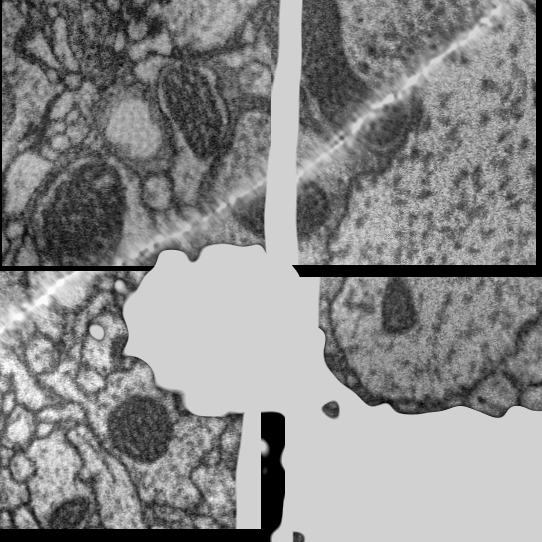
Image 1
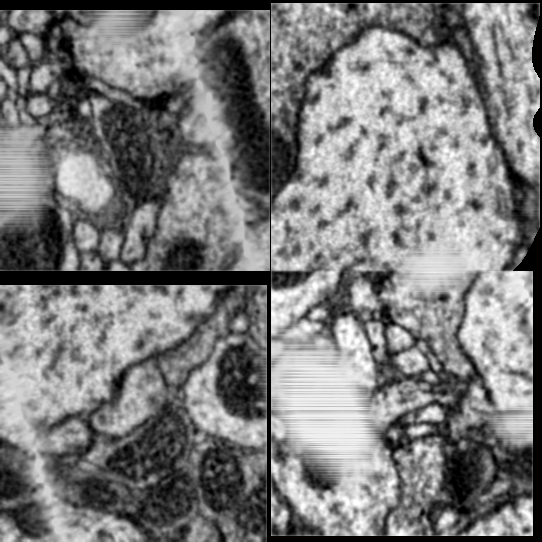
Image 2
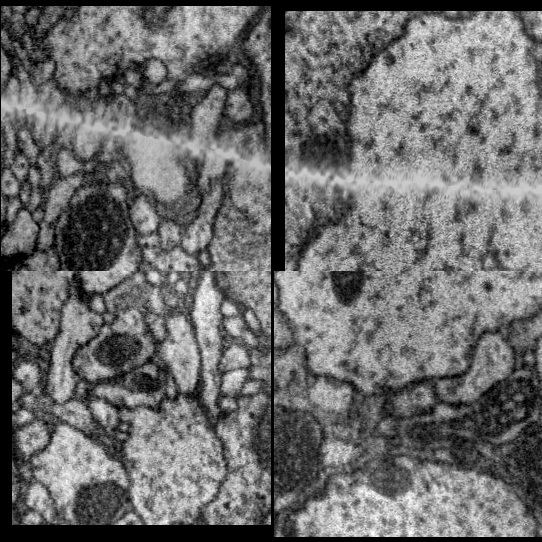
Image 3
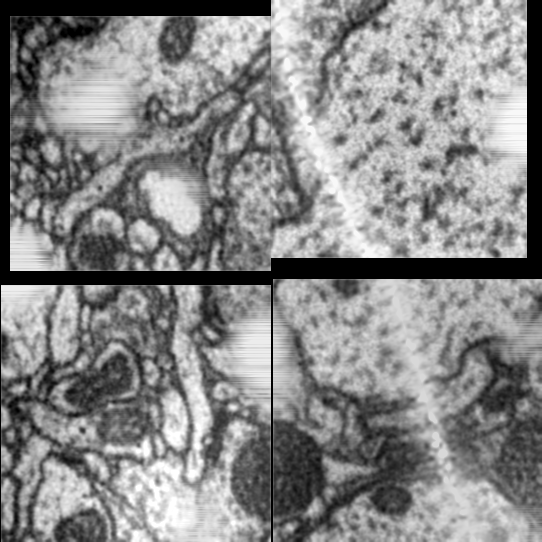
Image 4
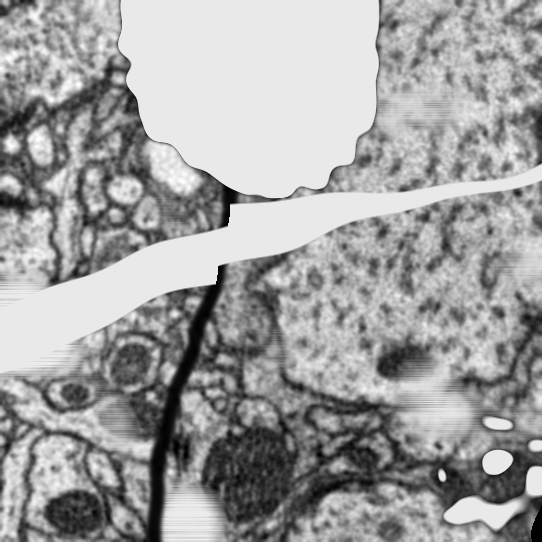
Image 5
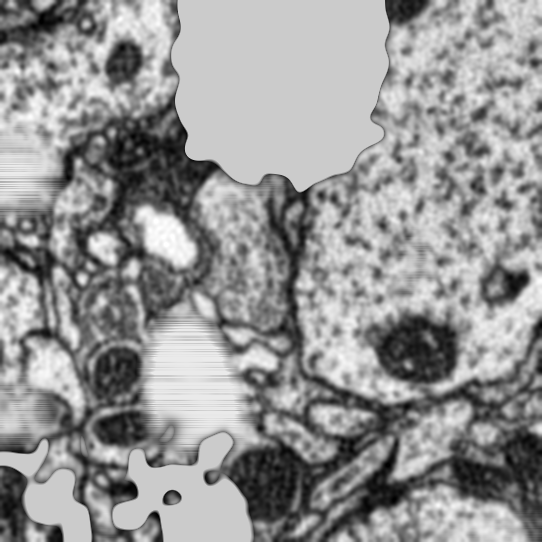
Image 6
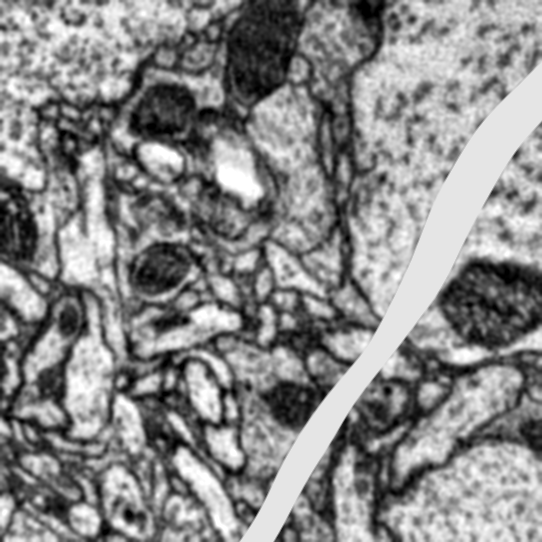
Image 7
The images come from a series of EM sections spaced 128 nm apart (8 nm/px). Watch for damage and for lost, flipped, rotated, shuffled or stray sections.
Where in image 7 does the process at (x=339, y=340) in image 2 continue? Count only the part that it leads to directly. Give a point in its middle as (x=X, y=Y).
(x=205, y=396)

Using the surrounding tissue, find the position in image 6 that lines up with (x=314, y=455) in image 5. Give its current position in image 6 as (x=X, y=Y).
(x=331, y=464)

